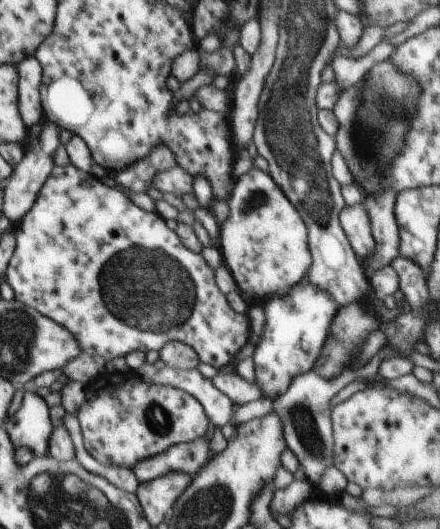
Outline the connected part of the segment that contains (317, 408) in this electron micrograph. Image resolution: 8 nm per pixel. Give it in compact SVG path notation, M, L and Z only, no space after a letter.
M372 360L366 367L358 369L348 367L333 380L325 380L312 369L308 373L296 376L284 394L272 398L274 409L280 414L283 421L287 447L296 455L306 481L310 485L317 486L317 489L323 473L335 465L333 462L335 443L331 422L331 401L339 391L342 391L355 379L377 375L378 366L378 363Z

